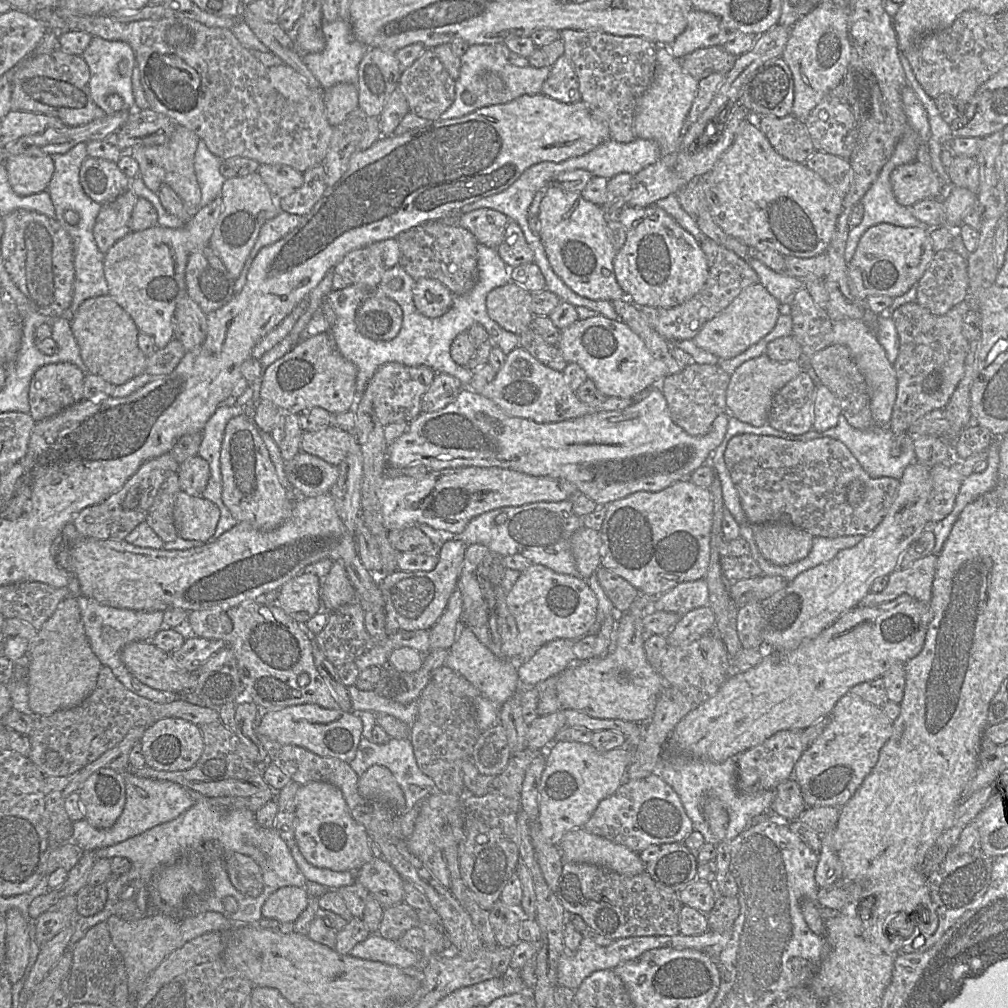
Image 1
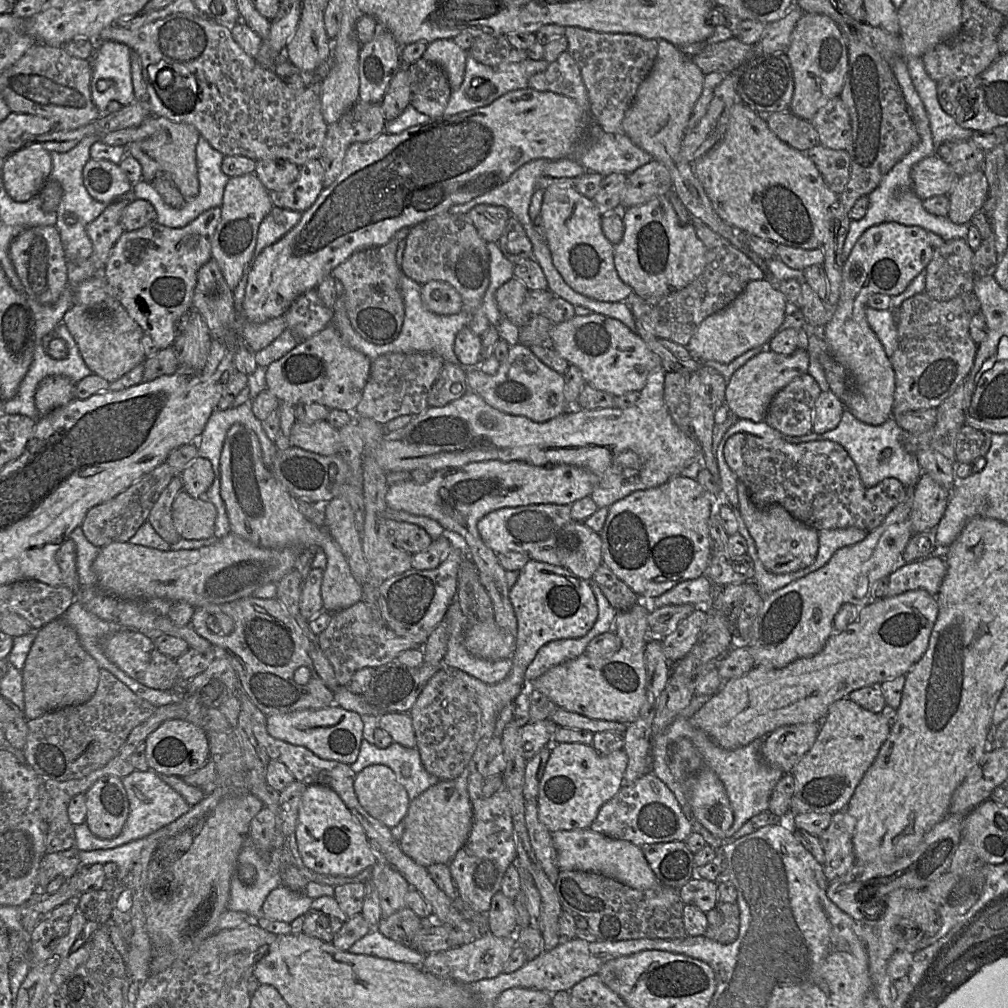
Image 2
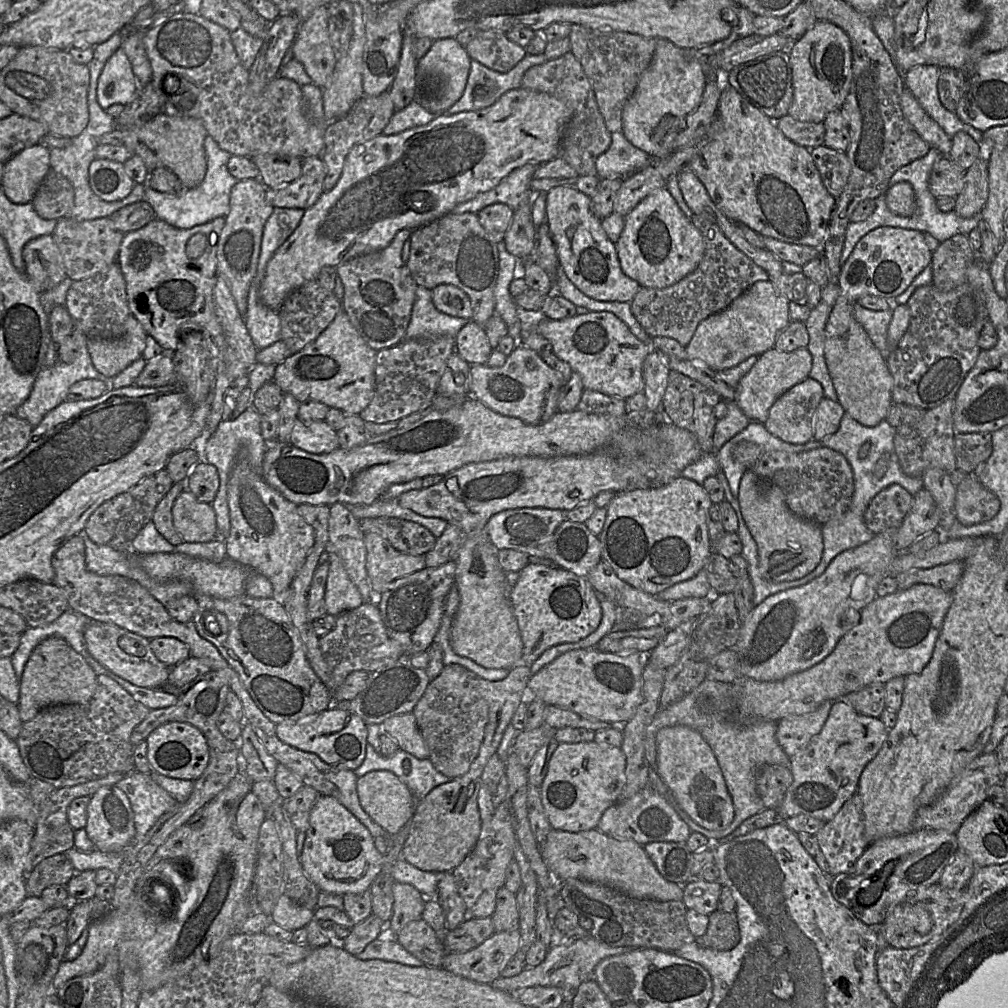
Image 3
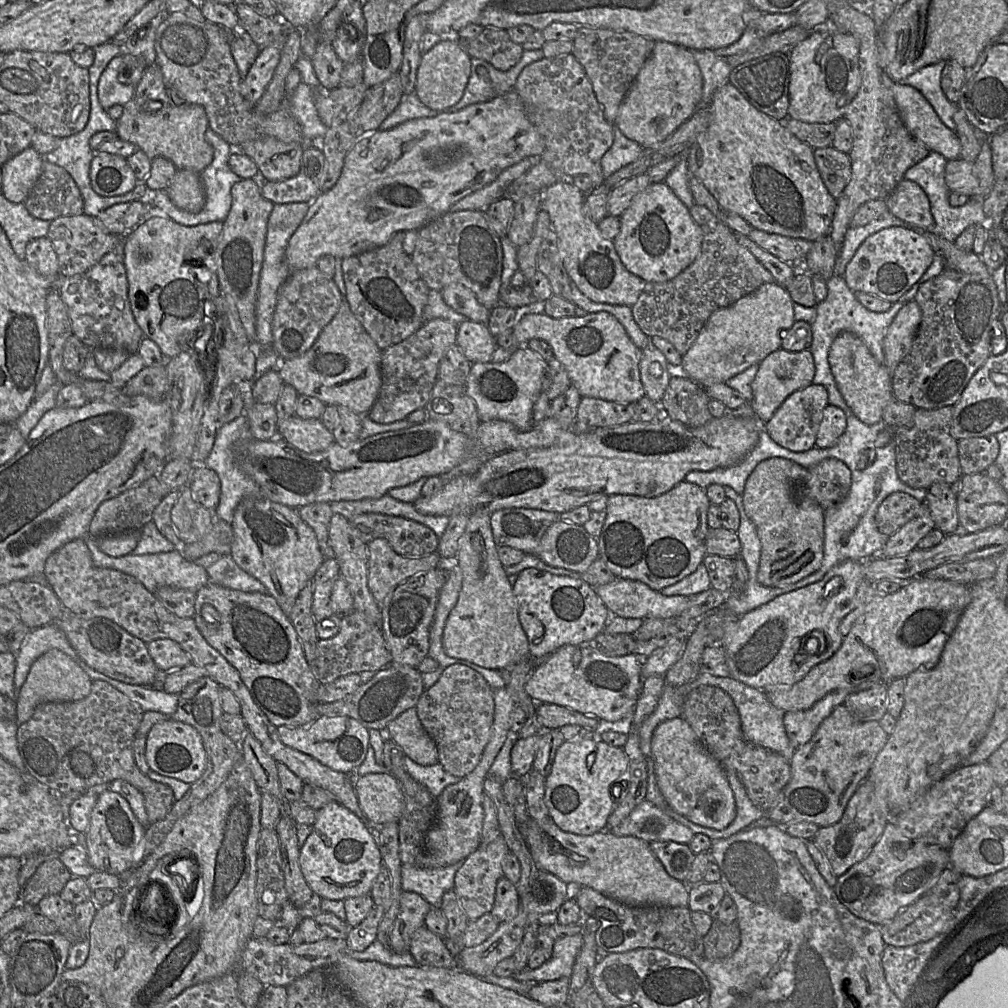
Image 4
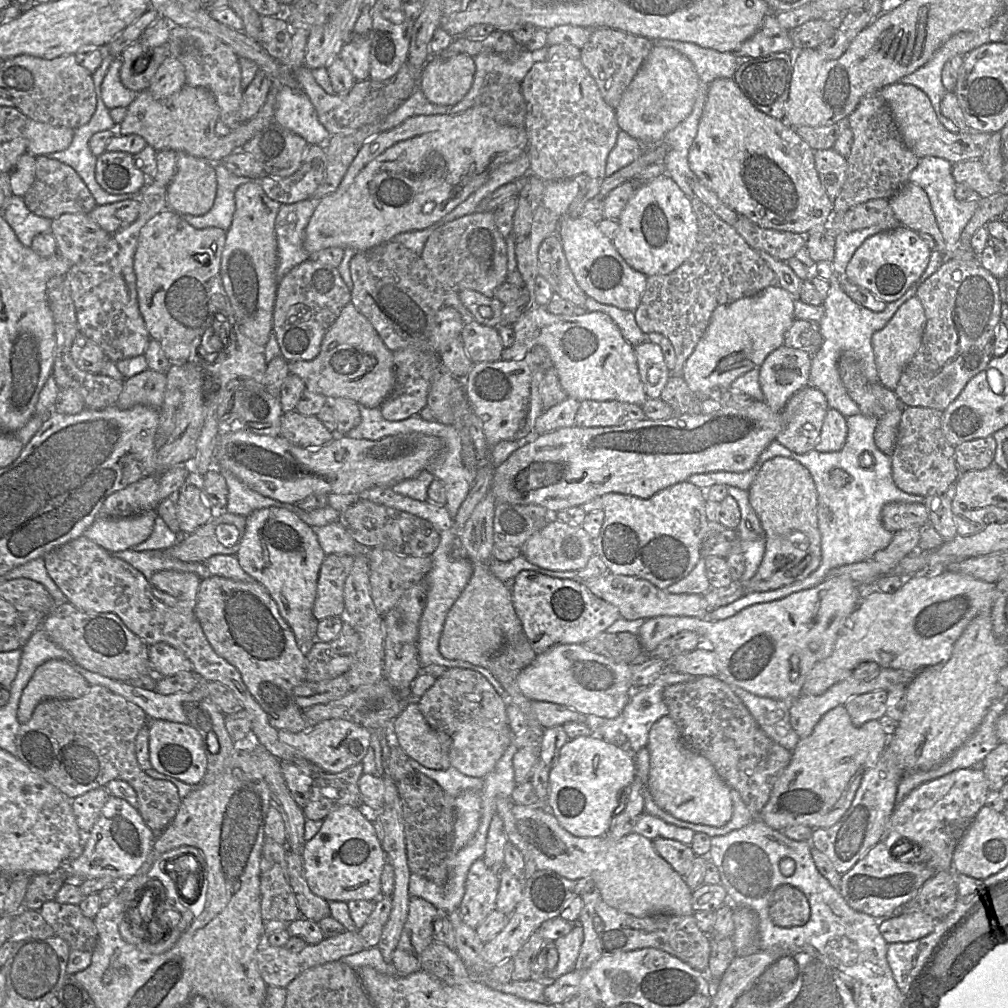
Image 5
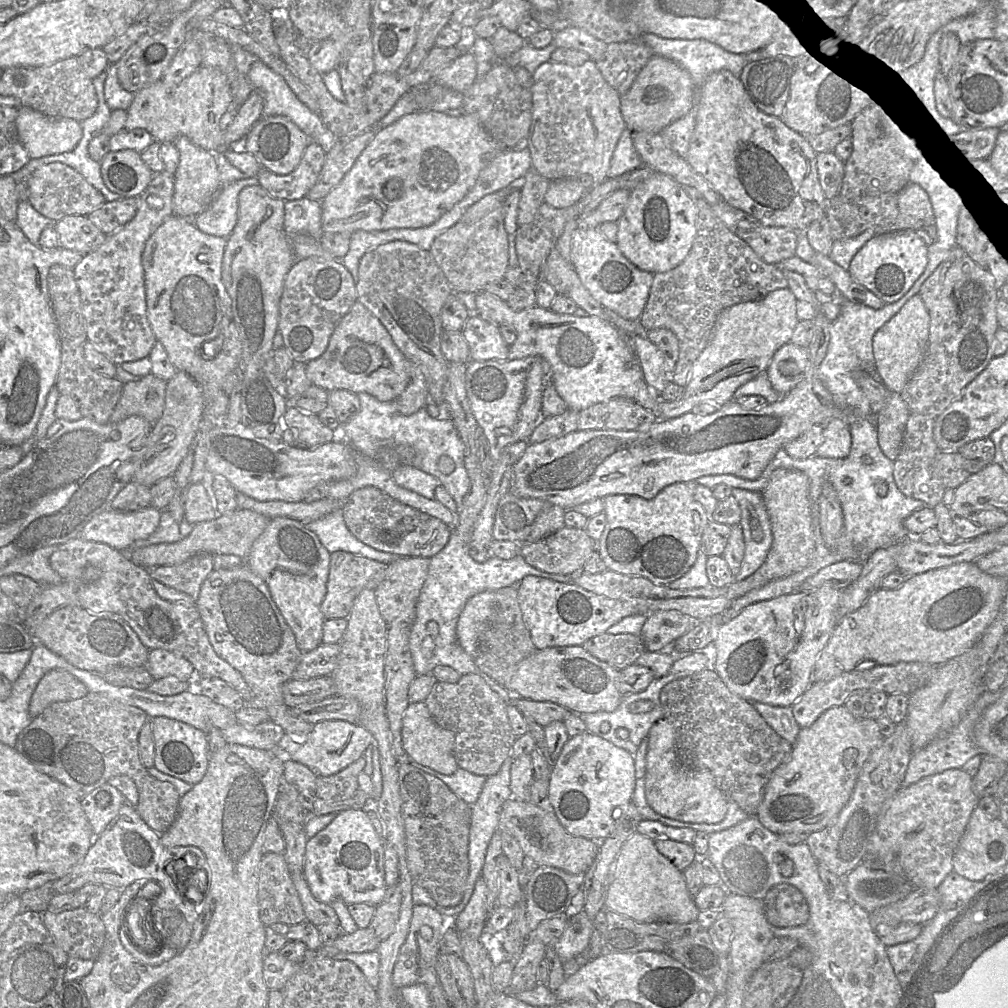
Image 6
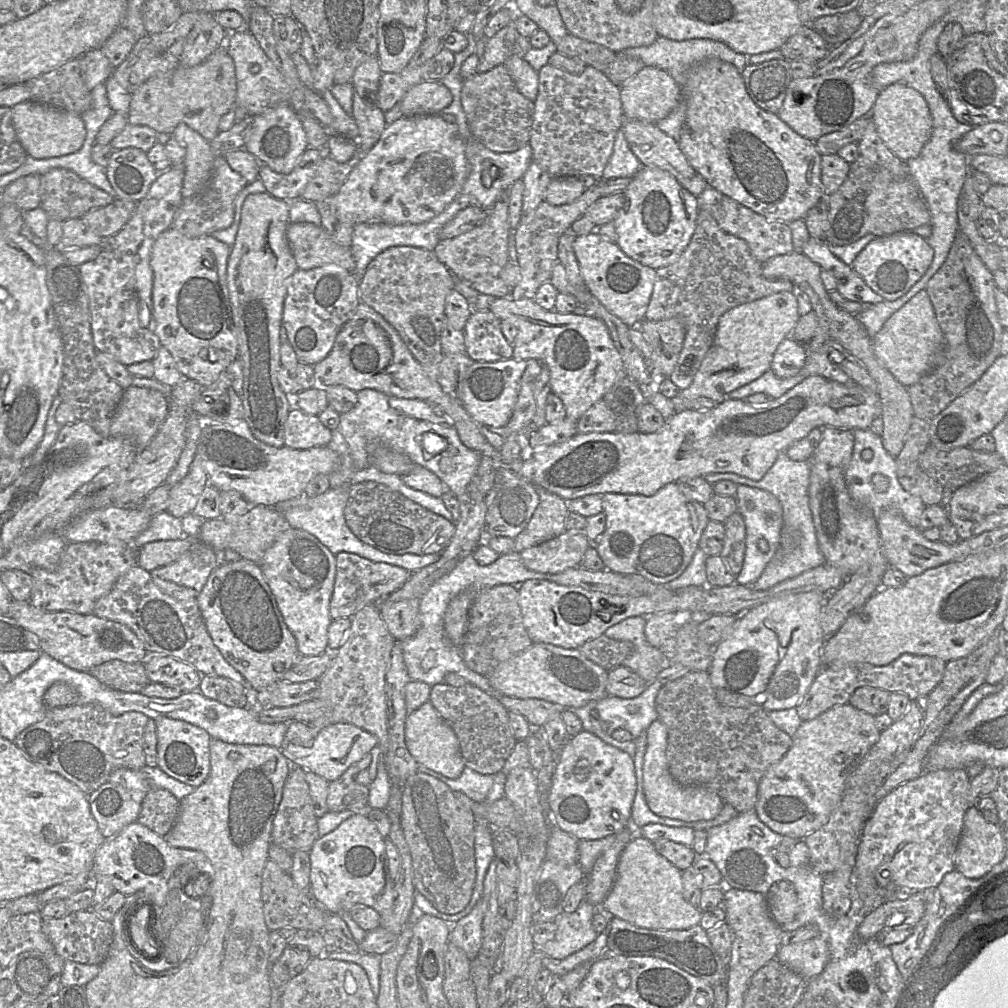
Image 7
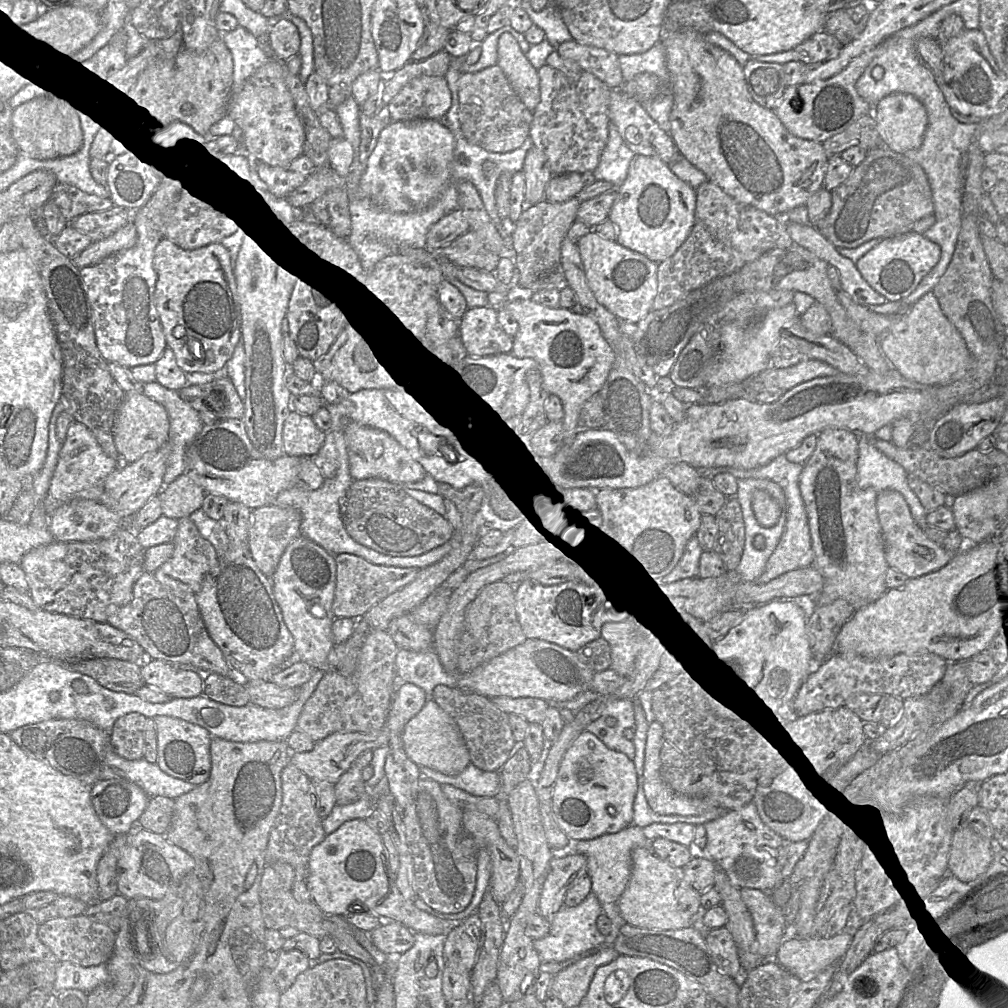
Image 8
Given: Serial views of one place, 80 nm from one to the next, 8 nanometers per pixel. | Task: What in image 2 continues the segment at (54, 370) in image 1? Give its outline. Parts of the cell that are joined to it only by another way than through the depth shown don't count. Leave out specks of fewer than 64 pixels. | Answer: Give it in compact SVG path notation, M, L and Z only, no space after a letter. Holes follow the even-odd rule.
M62 375L44 378L37 386L34 395L35 406L40 416L72 401L75 385L68 377Z

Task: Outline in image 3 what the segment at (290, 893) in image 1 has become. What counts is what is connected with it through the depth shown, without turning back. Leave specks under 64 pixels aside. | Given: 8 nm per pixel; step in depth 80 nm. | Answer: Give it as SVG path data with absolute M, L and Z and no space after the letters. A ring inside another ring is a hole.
M286 894L281 895L270 915L272 922L282 928L294 931L305 927L314 917L314 911L296 904Z

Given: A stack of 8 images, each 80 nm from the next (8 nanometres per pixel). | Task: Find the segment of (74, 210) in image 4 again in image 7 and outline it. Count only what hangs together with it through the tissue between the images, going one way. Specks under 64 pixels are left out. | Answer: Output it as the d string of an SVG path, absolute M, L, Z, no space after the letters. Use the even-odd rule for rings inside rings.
M52 168L41 174L40 207L50 219L81 218L92 209L109 205L114 199L71 170Z

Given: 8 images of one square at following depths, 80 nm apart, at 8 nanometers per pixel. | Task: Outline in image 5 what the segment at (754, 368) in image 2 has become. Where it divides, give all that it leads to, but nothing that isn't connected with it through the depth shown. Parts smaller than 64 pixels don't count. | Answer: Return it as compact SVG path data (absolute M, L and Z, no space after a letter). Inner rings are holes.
M780 346L772 351L760 366L759 383L764 402L775 412L781 412L789 398L809 384L812 352Z

